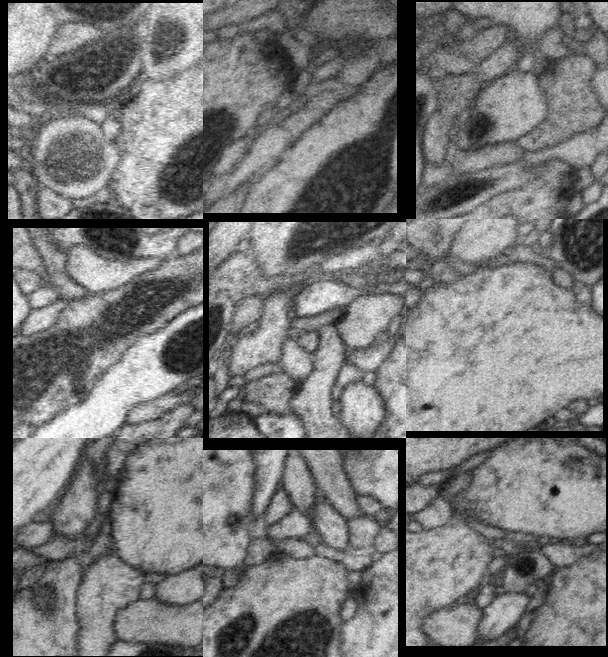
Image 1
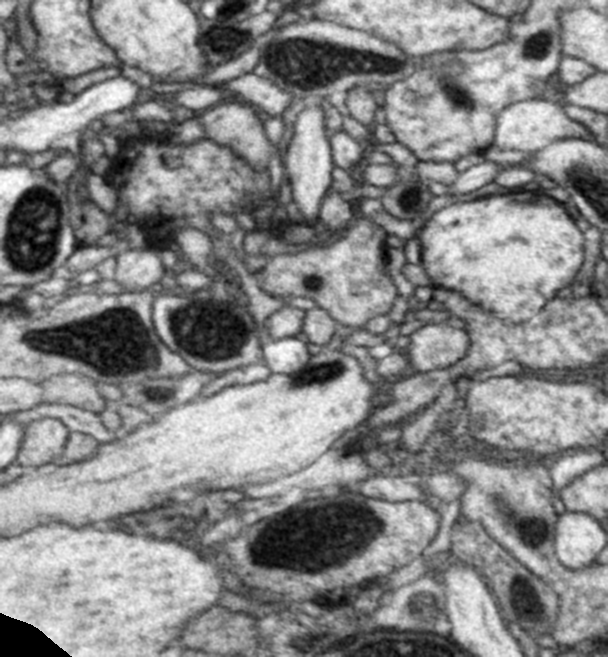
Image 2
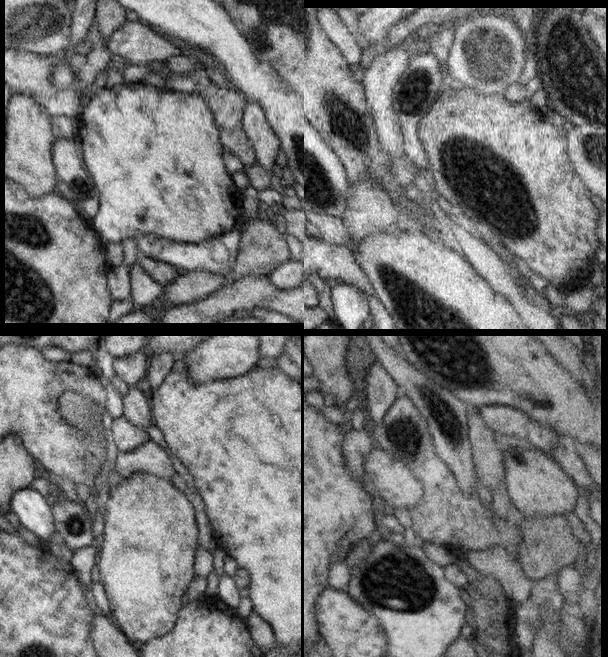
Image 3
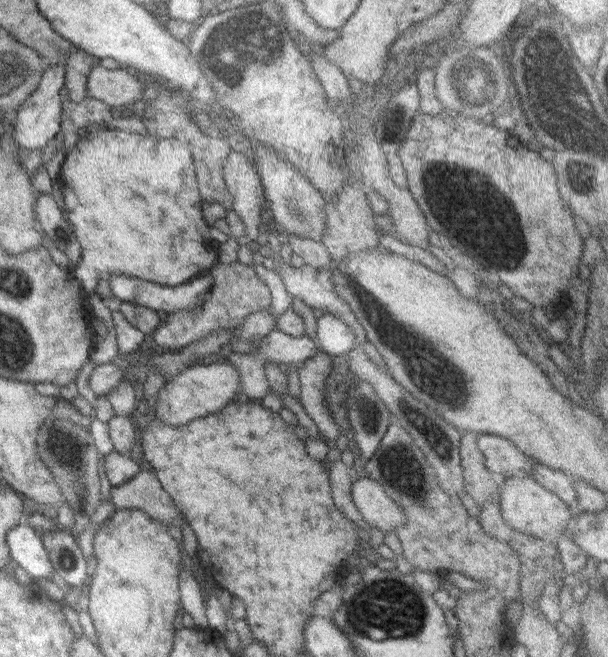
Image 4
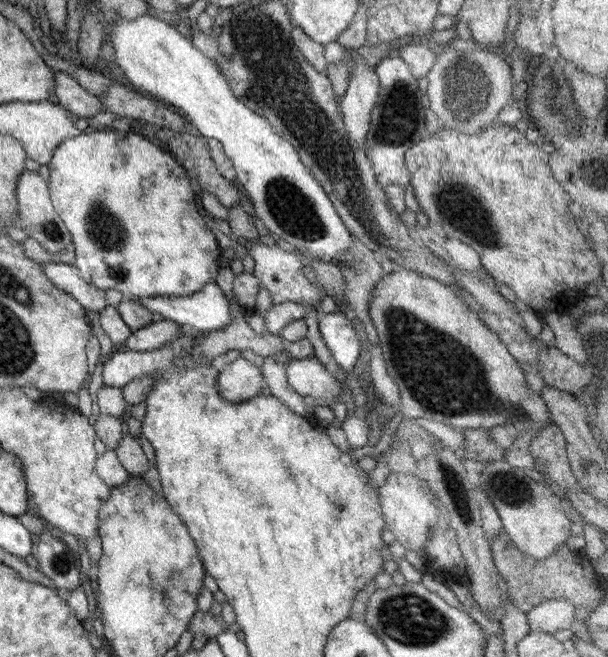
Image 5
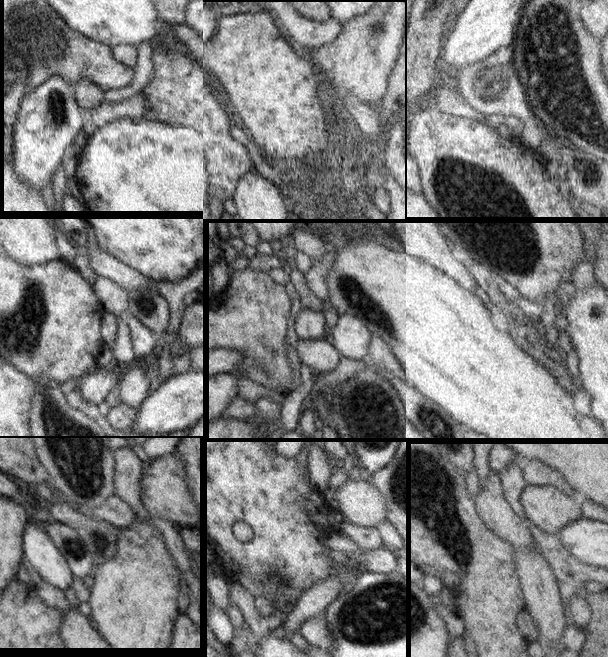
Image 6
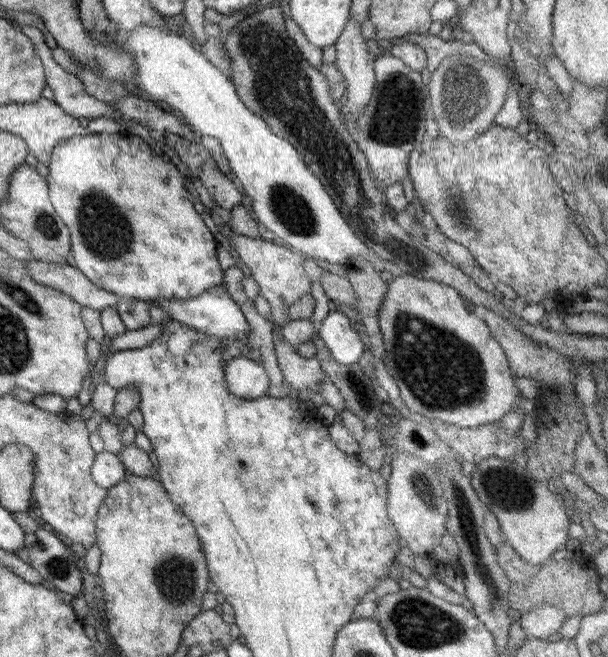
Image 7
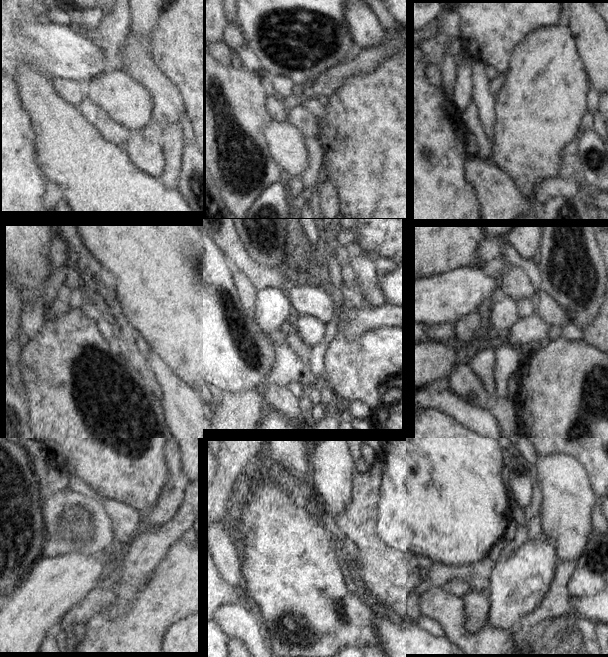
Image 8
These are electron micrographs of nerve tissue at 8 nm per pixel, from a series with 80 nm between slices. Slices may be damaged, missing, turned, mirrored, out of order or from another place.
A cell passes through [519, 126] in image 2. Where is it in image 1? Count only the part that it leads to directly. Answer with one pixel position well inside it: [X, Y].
[145, 621]

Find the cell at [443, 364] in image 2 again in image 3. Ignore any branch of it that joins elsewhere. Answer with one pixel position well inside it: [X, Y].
[267, 150]

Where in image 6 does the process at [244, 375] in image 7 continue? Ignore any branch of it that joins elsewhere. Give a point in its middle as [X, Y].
[177, 404]

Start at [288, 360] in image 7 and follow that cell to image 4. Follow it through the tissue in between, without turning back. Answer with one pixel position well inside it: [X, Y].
[313, 374]

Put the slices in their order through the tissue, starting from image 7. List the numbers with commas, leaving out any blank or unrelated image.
7, 5, 1, 3, 4, 8, 6, 2

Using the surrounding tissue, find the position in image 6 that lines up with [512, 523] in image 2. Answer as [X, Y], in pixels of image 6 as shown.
[373, 54]

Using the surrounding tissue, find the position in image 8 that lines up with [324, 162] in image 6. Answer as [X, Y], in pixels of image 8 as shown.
[260, 493]

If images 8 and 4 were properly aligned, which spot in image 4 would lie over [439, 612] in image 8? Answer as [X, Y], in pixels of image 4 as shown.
[109, 78]

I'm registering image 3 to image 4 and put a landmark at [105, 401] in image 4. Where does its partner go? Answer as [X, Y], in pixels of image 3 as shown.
[117, 367]

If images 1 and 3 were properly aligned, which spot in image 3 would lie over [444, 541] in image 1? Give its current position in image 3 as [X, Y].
[97, 444]

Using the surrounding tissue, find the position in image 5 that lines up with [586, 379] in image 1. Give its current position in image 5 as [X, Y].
[257, 618]

